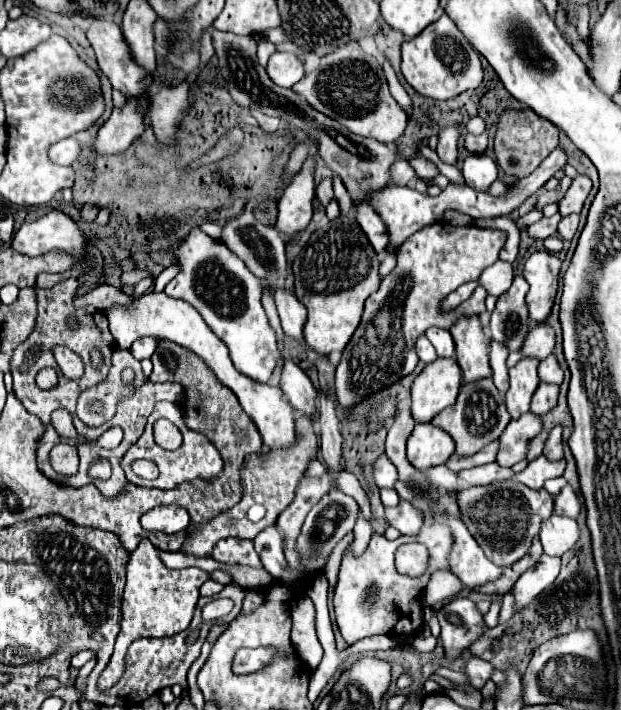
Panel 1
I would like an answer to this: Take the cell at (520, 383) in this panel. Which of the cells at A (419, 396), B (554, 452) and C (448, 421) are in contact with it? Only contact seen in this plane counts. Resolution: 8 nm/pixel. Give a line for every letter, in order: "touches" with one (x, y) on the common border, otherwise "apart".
A: apart
B: apart
C: touches (506, 407)

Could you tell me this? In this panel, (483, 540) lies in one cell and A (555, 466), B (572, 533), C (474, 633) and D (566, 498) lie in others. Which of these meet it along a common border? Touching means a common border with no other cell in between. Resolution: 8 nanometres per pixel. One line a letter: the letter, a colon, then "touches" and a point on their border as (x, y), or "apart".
A: touches (527, 485)
B: touches (542, 522)
C: apart
D: touches (553, 504)

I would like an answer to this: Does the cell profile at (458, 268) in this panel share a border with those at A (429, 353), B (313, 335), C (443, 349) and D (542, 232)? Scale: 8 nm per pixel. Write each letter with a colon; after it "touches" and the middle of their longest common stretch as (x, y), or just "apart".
A: touches (415, 344)
B: touches (362, 314)
C: touches (435, 326)
D: apart

